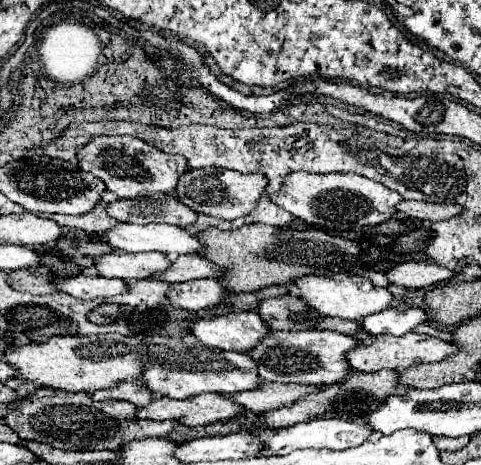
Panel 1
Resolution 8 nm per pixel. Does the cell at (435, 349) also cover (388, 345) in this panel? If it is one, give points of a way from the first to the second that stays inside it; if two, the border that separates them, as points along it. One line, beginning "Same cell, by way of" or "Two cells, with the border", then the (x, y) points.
Same cell, by way of (421, 347)

